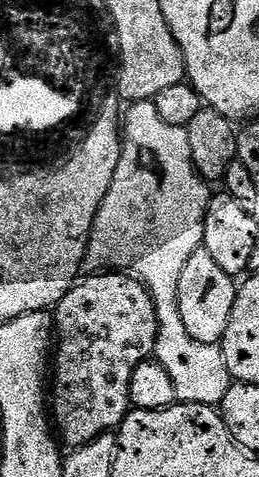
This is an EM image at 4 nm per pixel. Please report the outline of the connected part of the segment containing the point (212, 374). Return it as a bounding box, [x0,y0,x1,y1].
[84,100,226,404]

